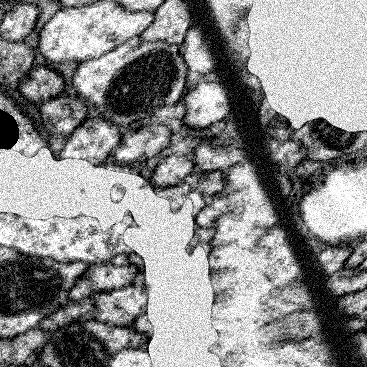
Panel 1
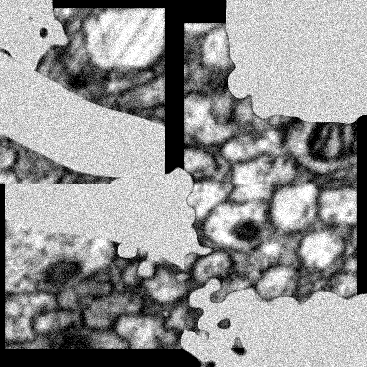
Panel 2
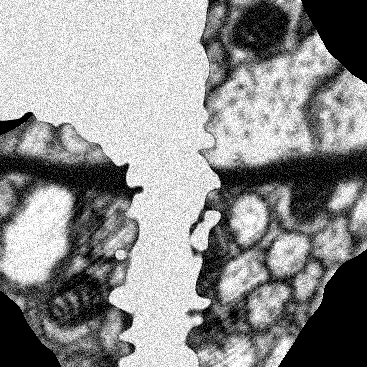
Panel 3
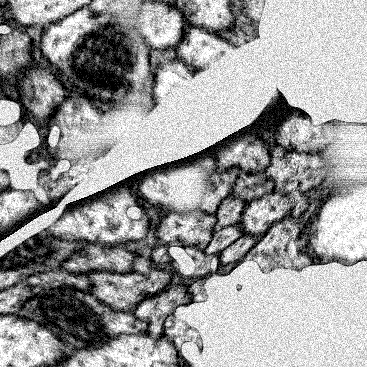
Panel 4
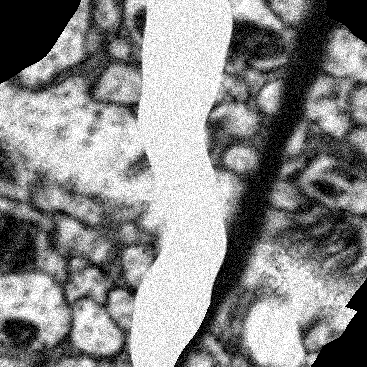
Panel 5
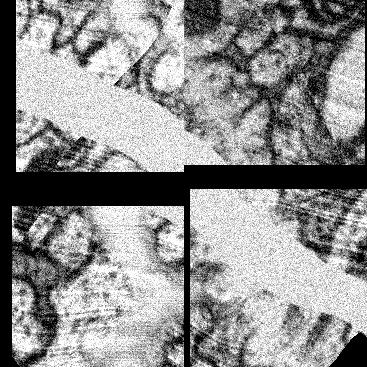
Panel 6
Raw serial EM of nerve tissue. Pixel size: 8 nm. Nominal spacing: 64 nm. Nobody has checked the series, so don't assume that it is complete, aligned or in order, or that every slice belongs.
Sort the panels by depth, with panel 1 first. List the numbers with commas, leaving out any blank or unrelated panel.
1, 4, 3, 5, 6, 2

